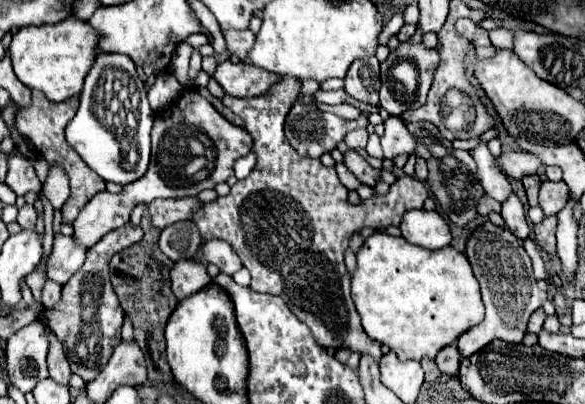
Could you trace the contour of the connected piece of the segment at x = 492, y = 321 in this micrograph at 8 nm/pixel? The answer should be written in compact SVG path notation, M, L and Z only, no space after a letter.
M485 222L483 226L475 228L465 244L465 256L473 268L473 274L477 276L481 284L481 294L485 302L485 318L483 322L471 326L467 332L463 332L457 338L457 348L463 358L475 354L483 346L487 346L491 340L501 338L511 344L519 344L525 336L529 316L543 306L547 300L547 292L537 288L537 280L533 276L531 258L527 256L523 242L509 232L509 228L495 226L493 222Z

